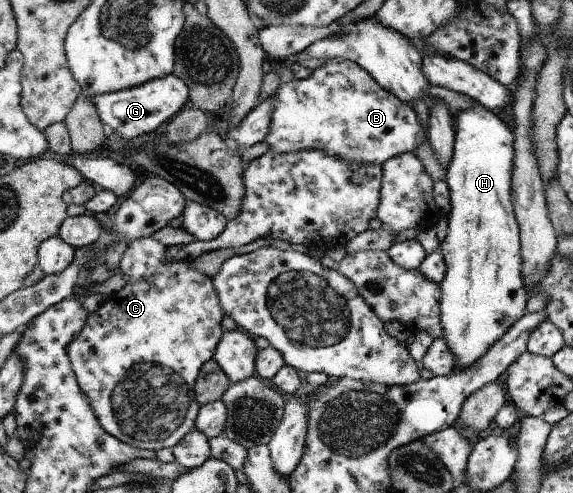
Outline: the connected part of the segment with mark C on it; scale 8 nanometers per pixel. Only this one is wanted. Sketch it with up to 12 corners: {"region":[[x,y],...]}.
{"region":[[135,239],[71,364],[103,428],[173,448],[221,342],[212,278]]}

